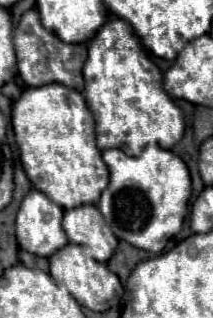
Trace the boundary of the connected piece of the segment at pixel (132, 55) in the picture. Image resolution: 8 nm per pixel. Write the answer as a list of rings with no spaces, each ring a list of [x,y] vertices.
[[[122,18],[108,20],[90,40],[84,82],[84,98],[94,112],[96,142],[100,150],[120,148],[128,156],[140,156],[150,142],[172,148],[182,138],[182,110],[164,92],[160,68],[152,62],[132,26]]]

